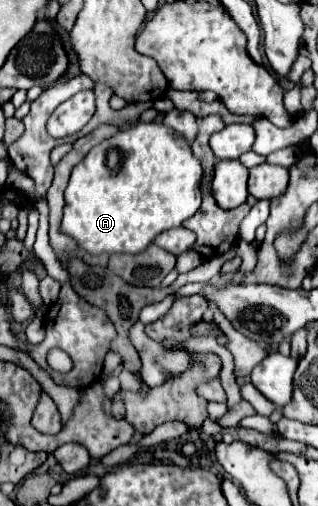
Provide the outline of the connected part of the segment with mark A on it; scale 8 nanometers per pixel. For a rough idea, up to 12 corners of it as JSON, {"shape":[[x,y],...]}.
{"shape":[[138,122],[72,170],[60,228],[140,254],[200,208],[202,166]]}

